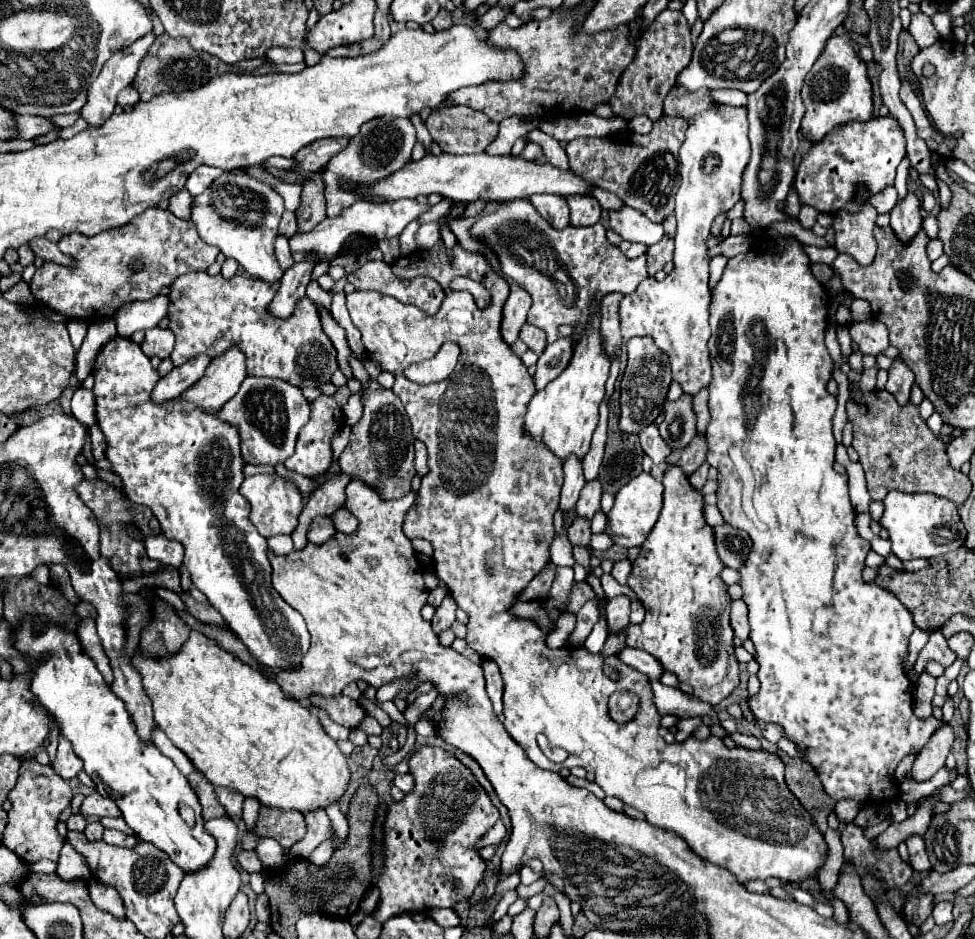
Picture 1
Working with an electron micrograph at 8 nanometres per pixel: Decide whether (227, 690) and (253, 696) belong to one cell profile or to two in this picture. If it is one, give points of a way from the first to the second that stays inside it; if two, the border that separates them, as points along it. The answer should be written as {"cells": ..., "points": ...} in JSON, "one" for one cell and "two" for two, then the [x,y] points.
{"cells":"one","points":[[241,691]]}

